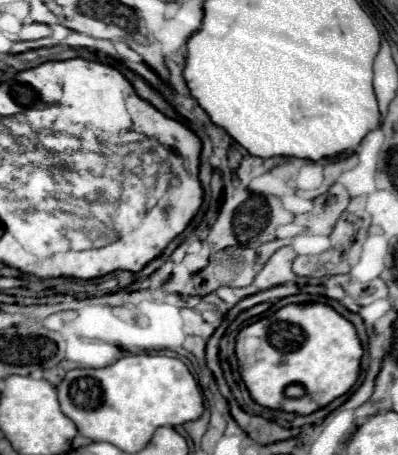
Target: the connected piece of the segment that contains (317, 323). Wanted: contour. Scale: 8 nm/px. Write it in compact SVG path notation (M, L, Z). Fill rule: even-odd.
M288 304L242 328L236 336L236 356L240 376L256 404L312 414L354 386L360 372L362 344L352 322L328 304ZM290 384L300 384L304 396L288 398L284 390Z

